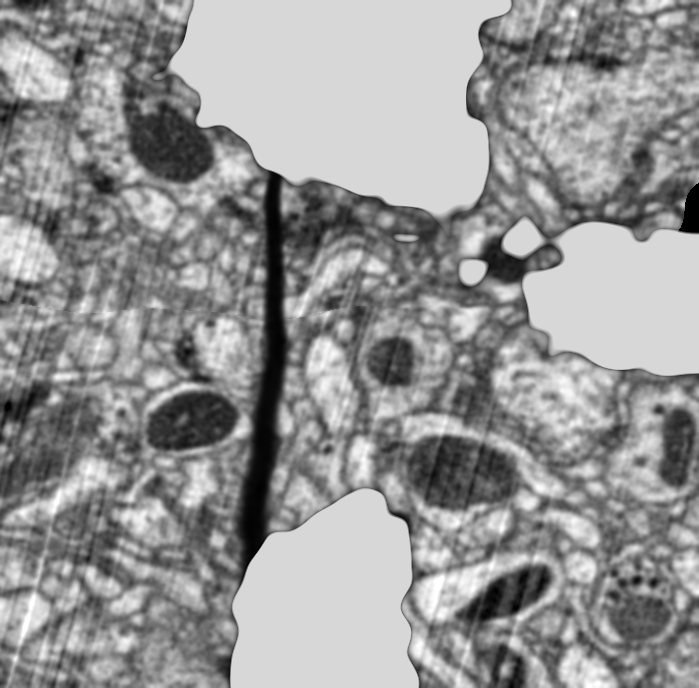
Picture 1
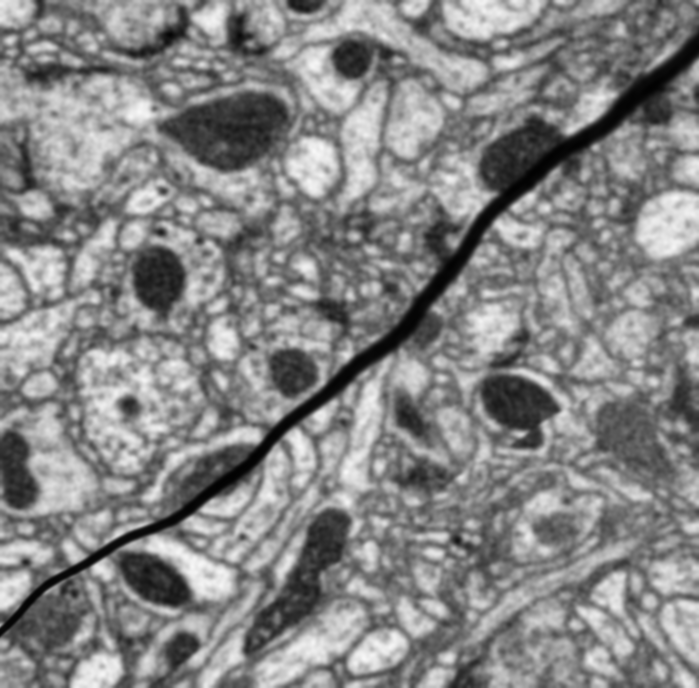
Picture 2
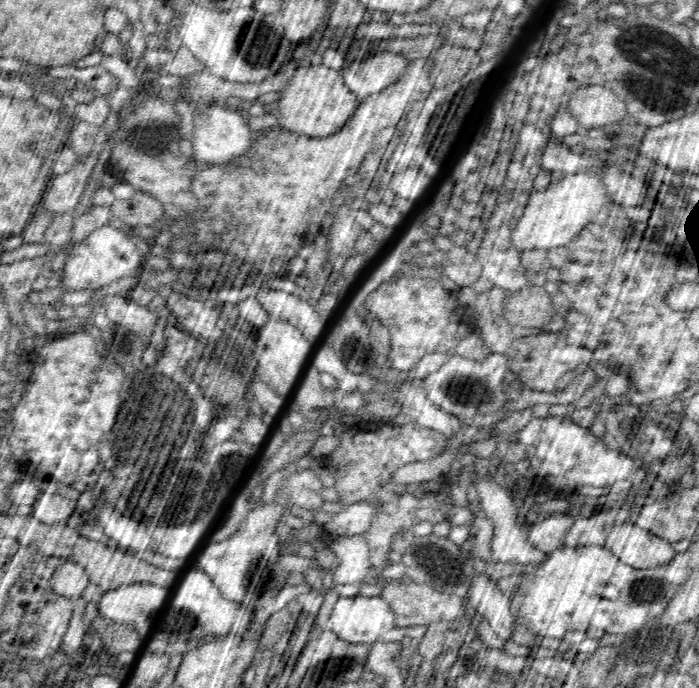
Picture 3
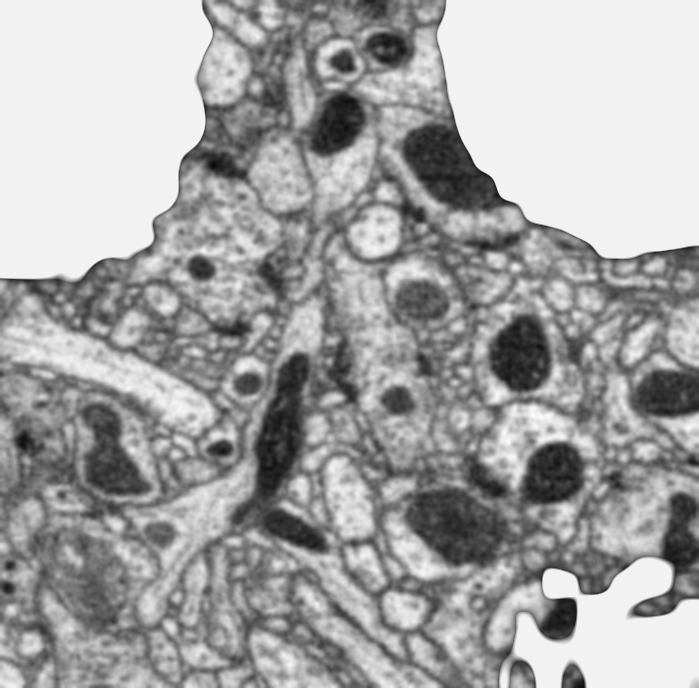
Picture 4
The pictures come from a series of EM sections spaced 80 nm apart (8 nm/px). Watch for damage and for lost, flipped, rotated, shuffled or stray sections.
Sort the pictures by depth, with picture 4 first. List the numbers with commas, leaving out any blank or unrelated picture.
4, 2, 1, 3

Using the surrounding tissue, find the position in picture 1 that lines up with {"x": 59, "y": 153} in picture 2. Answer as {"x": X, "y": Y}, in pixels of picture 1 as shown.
{"x": 598, "y": 141}

